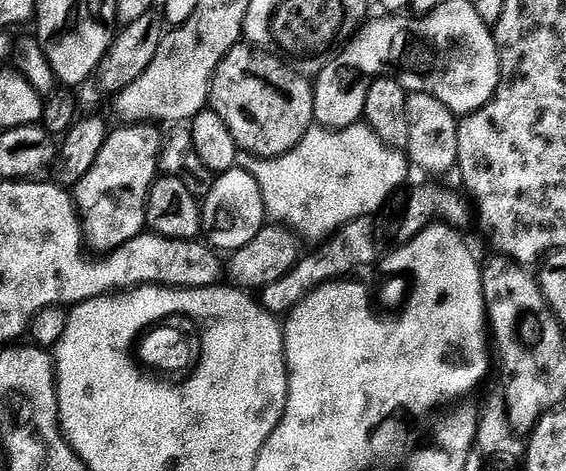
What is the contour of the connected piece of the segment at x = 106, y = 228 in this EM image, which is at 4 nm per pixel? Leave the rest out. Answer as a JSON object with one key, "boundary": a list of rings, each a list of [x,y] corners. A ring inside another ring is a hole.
{"boundary":[[[153,124],[144,125],[122,125],[119,129],[108,135],[99,152],[99,160],[79,180],[75,187],[75,205],[81,219],[81,232],[83,242],[90,251],[98,250],[98,255],[108,256],[122,246],[126,246],[133,238],[146,229],[145,212],[149,204],[149,189],[153,182],[159,177],[158,158],[161,157],[163,134]]]}

